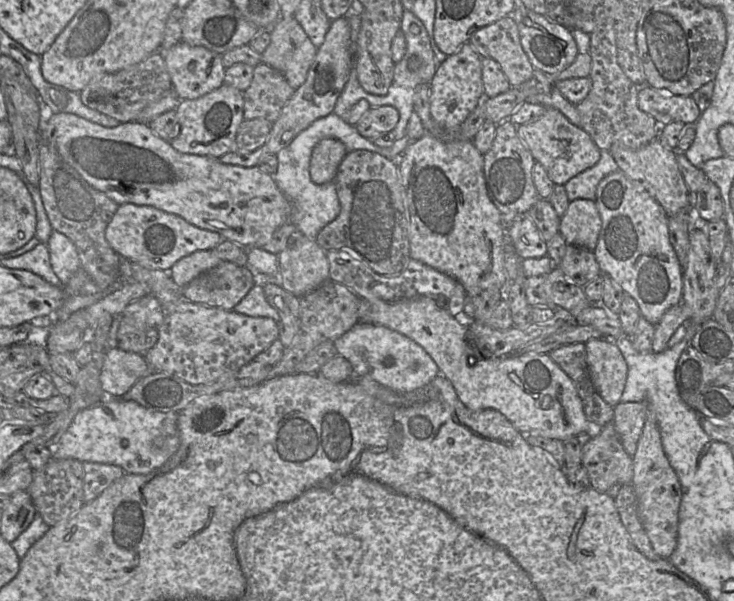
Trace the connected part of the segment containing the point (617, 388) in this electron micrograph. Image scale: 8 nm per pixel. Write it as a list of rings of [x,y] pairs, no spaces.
[[[590,339],[585,343],[590,379],[603,400],[615,407],[625,388],[628,366],[620,349],[610,340]]]

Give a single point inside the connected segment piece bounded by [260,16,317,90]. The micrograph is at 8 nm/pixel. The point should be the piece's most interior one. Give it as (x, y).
(290, 51)

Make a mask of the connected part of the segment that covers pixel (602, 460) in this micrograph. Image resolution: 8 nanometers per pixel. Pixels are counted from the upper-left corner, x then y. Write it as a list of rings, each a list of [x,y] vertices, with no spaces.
[[[613,422],[585,443],[581,465],[587,470],[589,487],[598,492],[605,493],[614,486],[631,485],[633,456],[625,451]]]

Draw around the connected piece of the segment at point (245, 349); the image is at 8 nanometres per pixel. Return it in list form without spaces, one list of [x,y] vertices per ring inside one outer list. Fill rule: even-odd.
[[[182,300],[171,311],[166,311],[162,324],[157,328],[156,344],[143,356],[152,370],[171,374],[189,384],[212,384],[219,378],[232,374],[252,362],[279,337],[277,322],[267,317],[251,317],[221,308]]]

